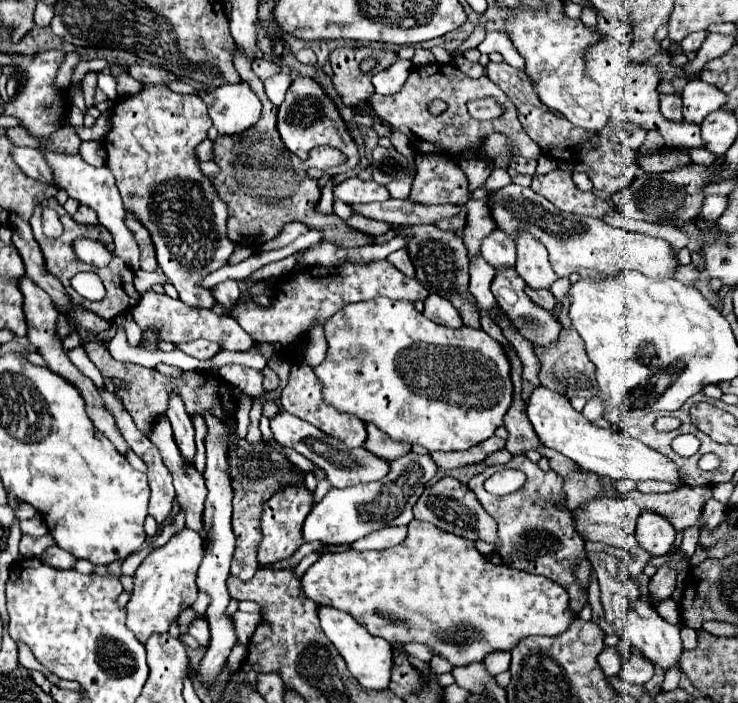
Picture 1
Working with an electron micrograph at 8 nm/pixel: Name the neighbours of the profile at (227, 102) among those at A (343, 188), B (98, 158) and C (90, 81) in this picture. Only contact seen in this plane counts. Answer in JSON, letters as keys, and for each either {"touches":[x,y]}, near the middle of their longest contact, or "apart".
{"A":"apart","B":"apart","C":"apart"}

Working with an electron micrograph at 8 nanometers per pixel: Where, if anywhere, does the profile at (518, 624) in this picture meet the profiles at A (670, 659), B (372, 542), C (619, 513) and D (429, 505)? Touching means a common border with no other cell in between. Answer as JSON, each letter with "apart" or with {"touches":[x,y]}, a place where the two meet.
{"A":"apart","B":{"touches":[383,548]},"C":"apart","D":{"touches":[444,529]}}

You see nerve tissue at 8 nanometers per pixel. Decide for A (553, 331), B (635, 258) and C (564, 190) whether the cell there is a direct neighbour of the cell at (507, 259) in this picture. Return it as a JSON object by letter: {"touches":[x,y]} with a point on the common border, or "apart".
{"A":{"touches":[505,269]},"B":{"touches":[506,233]},"C":"apart"}

